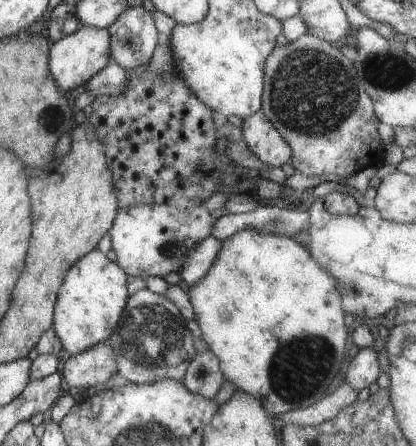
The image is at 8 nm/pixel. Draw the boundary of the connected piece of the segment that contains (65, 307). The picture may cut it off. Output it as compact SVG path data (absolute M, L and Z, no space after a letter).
M95 248L80 257L67 270L55 302L51 328L54 329L62 349L66 353L73 355L82 352L84 349L91 348L96 343L110 337L112 330L114 330L123 314L123 310L126 308L128 296L126 274L116 262L108 260L106 255Z

